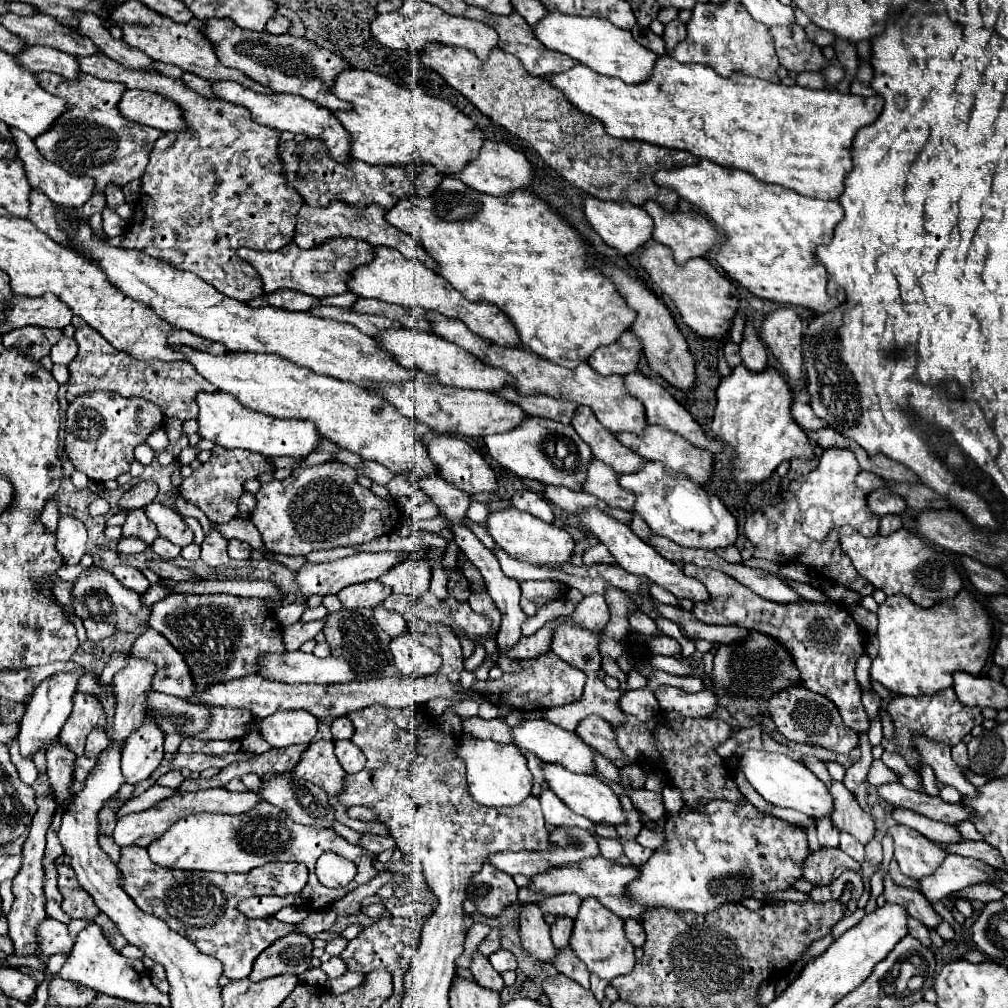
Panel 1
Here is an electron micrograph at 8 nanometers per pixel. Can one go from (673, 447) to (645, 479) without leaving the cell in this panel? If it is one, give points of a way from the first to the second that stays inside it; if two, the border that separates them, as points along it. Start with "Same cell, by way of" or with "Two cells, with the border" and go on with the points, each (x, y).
Two cells, with the border (646, 462), (661, 462), (672, 472), (685, 472), (691, 481), (705, 486)

